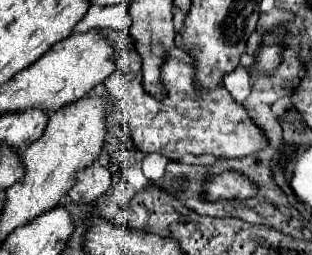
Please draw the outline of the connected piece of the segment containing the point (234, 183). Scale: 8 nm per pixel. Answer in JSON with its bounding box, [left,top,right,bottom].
[206,171,256,201]

